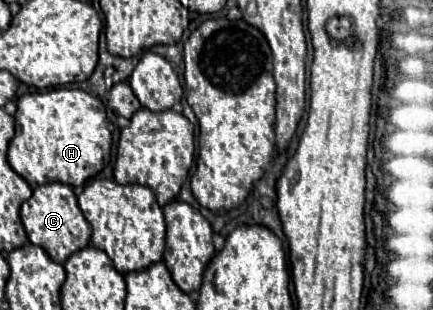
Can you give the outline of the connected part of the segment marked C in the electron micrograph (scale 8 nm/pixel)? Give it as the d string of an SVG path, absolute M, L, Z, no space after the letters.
M49 182L37 186L33 190L33 196L21 204L21 220L29 240L41 246L59 264L63 264L73 252L85 248L91 240L91 226L79 210L73 188L61 182Z

